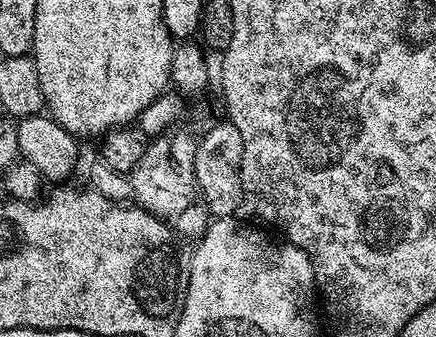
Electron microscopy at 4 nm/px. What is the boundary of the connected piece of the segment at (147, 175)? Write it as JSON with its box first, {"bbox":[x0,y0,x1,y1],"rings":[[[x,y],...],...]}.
{"bbox":[128,129,209,238],"rings":[[[172,129],[154,136],[128,178],[131,197],[136,204],[168,222],[178,236],[196,238],[204,233],[209,222],[209,212],[195,179],[196,140],[179,130]]]}

